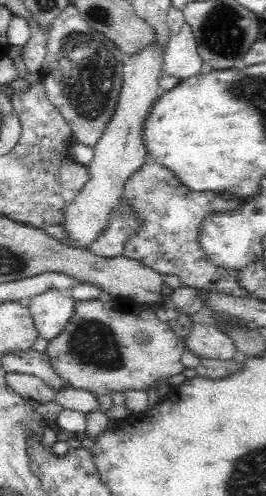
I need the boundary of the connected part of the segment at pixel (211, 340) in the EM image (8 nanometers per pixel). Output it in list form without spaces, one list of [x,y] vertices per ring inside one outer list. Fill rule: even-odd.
[[[195,324],[191,334],[186,338],[186,349],[193,351],[201,359],[217,359],[228,361],[239,357],[237,348],[225,332],[217,330],[215,326],[201,326]]]

